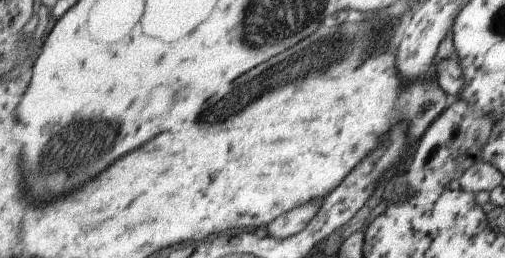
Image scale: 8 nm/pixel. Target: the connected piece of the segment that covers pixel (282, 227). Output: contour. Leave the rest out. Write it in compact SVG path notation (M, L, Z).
M322 199L318 203L308 203L306 207L298 207L294 211L290 211L290 215L282 215L280 219L276 219L270 223L265 231L271 236L286 239L287 237L296 235L304 231L313 219L318 215L322 209Z

